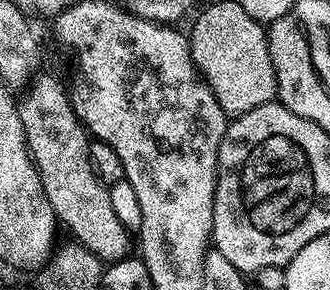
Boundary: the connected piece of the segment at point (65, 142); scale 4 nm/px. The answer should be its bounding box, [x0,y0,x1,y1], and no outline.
[18,74,130,261]

